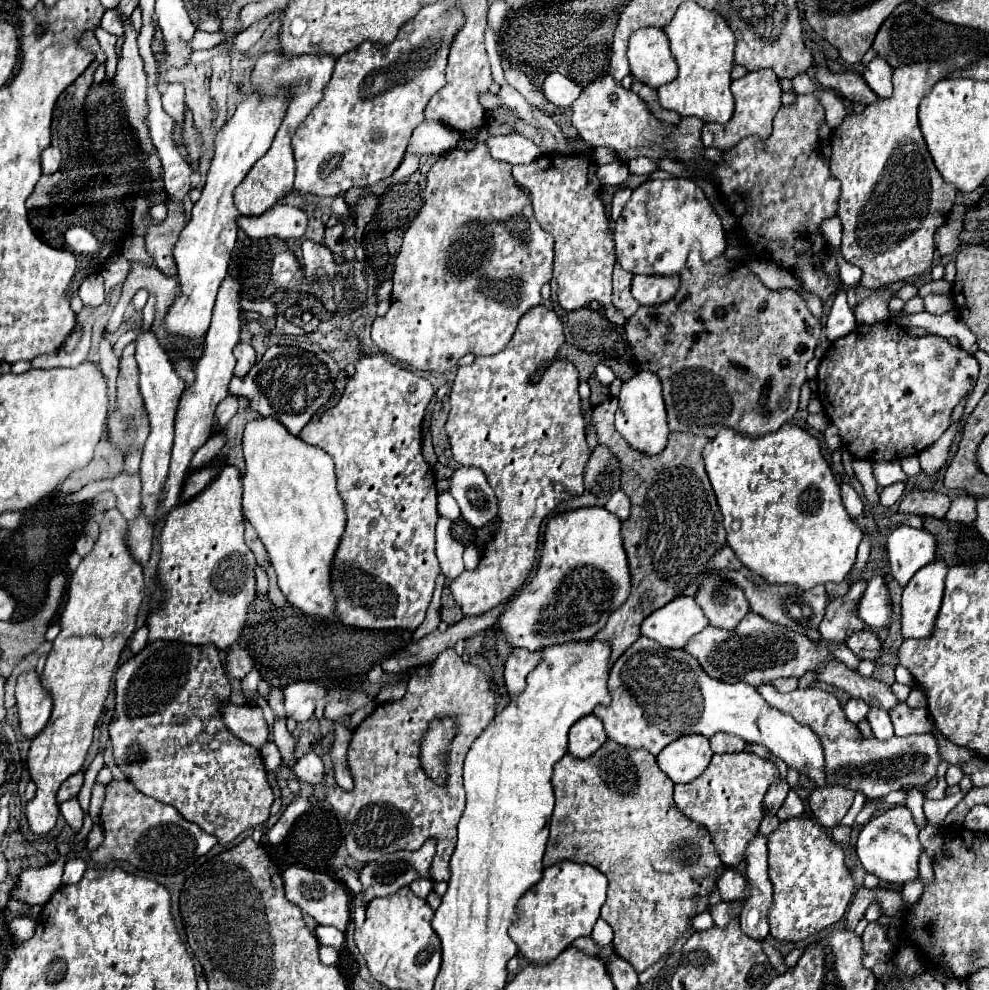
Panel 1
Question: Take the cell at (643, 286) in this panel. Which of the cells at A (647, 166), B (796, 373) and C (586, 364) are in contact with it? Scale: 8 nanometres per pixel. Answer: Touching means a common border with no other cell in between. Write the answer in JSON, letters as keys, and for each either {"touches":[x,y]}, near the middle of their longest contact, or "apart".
{"A":"apart","B":{"touches":[670,300]},"C":"apart"}

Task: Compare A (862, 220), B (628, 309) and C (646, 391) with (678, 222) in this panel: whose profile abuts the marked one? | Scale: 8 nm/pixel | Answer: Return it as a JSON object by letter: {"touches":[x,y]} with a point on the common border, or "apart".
{"A":"apart","B":{"touches":[624,269]},"C":"apart"}

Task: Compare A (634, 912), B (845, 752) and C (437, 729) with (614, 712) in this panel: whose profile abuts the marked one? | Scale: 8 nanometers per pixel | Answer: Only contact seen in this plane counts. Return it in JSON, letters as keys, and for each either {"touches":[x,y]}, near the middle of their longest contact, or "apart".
{"A":{"touches":[630,748]},"B":{"touches":[802,725]},"C":"apart"}

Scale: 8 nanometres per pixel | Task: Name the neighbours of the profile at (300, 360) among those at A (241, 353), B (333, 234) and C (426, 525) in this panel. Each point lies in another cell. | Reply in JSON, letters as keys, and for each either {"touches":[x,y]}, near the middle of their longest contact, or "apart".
{"A":{"touches":[247,373]},"B":"apart","C":{"touches":[314,418]}}

